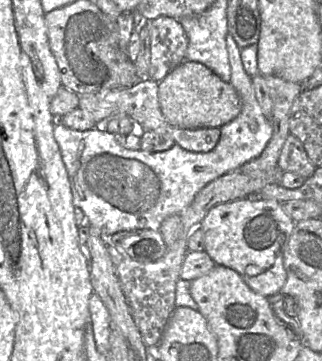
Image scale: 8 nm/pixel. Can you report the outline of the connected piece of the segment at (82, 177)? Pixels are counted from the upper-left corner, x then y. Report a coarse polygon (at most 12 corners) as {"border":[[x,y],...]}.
{"border":[[249,98],[209,152],[130,150],[54,125],[75,207],[102,237],[159,230],[257,158],[273,125]]}

